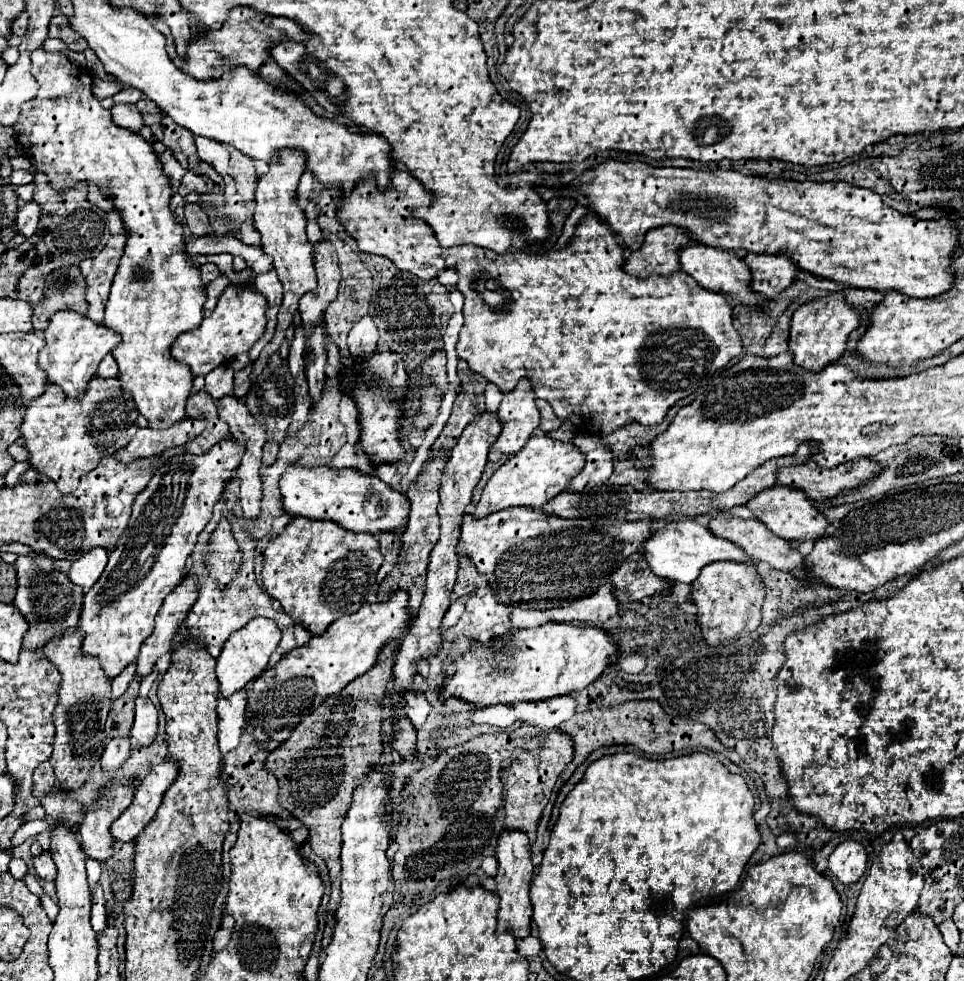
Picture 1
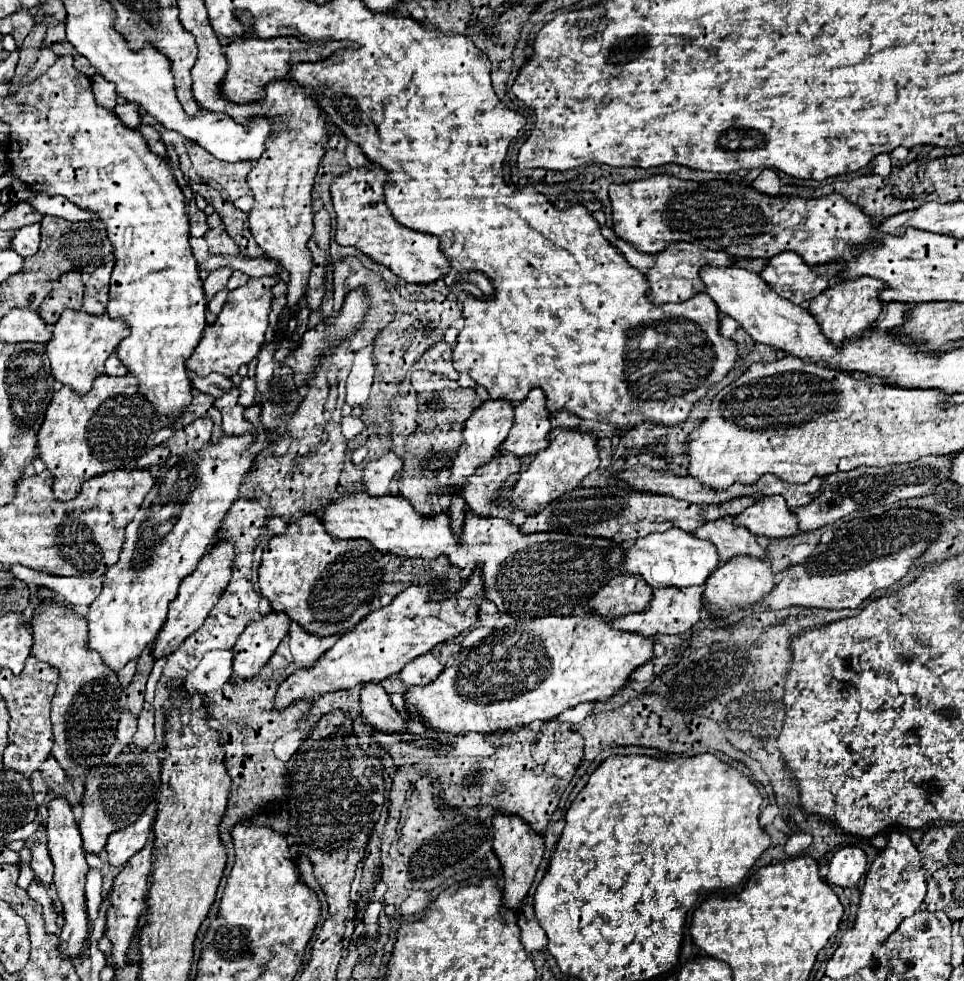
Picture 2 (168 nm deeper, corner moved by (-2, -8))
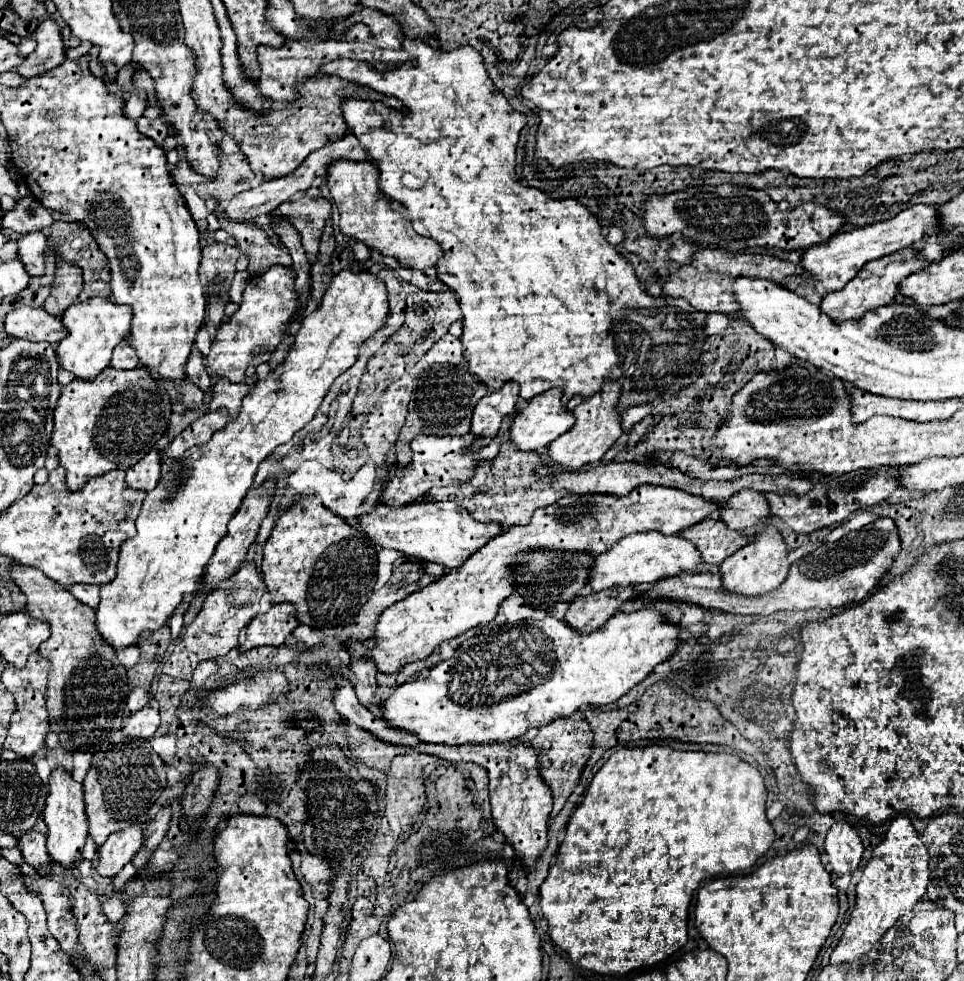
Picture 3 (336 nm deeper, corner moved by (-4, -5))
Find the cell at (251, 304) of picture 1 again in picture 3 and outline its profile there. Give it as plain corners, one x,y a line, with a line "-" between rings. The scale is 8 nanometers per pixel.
273,265
267,273
257,275
249,281
243,303
237,313
229,317
219,329
211,343
211,353
207,357
207,369
213,377
225,377
233,383
245,381
245,369
249,365
267,363
269,355
277,349
281,337
287,333
293,315
299,311
299,295
295,291
295,271
283,265

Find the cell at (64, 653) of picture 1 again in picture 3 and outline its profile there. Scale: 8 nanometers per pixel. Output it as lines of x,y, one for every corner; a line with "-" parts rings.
13,563
11,579
27,597
25,609
29,615
45,619
51,625
51,637
39,647
39,653
51,663
47,687
51,731
59,735
61,745
69,751
97,753
113,749
115,745
109,741
109,735
121,729
125,701
131,689
127,671
117,661
115,649
107,641
101,641
101,633
97,633
95,611
77,601
65,587
49,581
39,569

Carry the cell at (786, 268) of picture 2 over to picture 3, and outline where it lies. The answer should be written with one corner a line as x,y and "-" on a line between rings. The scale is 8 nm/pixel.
913,205
913,207
901,211
899,215
895,215
893,219
873,223
867,227
859,227
849,233
833,235
827,243
815,245
803,253
803,269
809,273
809,277
807,279
801,275
787,277
785,287
809,301
819,301
827,293
843,289
861,271
861,267
867,261
879,259
879,257
895,253
899,249
905,249
909,245
913,245
915,241
919,241
925,233
933,233
933,231
937,231
935,207
933,205

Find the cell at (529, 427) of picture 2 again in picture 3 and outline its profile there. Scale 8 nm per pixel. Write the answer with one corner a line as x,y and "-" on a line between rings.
549,389
537,397
533,397
513,419
511,425
511,441
521,449
521,451
537,451
541,447
547,447
553,439
557,439
559,435
567,433
573,425
575,425
575,417
573,413
561,405
561,389

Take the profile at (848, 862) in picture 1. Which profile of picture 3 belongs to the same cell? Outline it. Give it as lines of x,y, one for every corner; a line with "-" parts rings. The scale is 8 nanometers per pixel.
837,821
825,837
825,853
829,857
831,869
837,877
853,873
859,867
863,845
857,831
847,821

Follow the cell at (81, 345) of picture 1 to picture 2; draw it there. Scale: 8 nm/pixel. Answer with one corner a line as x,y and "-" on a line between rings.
65,310
53,328
53,338
47,342
47,356
51,362
53,378
71,386
79,394
87,394
93,386
93,380
105,372
105,360
127,334
129,328
121,320
113,320
107,314
91,316
83,310

